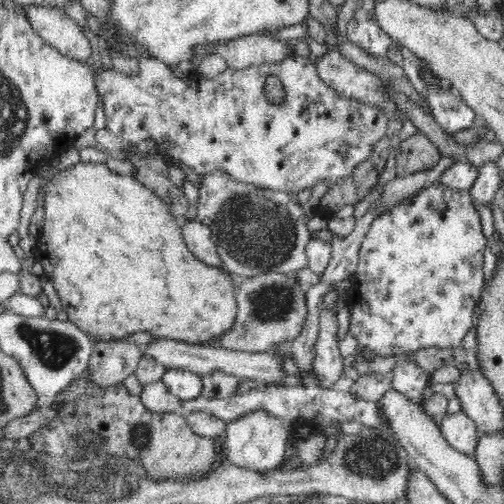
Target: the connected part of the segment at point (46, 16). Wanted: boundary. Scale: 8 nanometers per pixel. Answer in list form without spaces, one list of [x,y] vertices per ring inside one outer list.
[[[23,6],[34,31],[62,55],[82,63],[90,62],[92,46],[82,27],[66,15],[62,8],[49,6]]]

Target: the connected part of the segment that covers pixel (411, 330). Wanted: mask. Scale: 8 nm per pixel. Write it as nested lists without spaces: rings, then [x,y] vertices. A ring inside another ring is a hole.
[[[438,181],[436,184],[431,184],[423,188],[414,198],[410,198],[410,200],[406,200],[406,202],[392,207],[389,211],[380,213],[366,229],[366,231],[363,231],[365,237],[359,248],[357,269],[352,276],[353,286],[347,298],[347,305],[351,313],[349,332],[358,339],[356,350],[358,350],[359,357],[354,359],[354,361],[369,361],[375,357],[414,352],[420,348],[426,347],[436,346],[438,348],[454,349],[460,346],[461,340],[466,336],[468,330],[473,327],[472,313],[483,293],[484,275],[482,268],[484,264],[484,250],[486,250],[487,247],[487,240],[484,237],[484,233],[482,233],[484,230],[482,229],[482,225],[480,225],[480,215],[472,203],[471,191],[453,189]]]

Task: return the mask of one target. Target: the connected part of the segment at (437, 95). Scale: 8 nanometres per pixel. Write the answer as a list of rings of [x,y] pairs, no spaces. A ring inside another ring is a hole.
[[[420,71],[420,78],[425,82],[428,96],[428,106],[434,120],[446,133],[466,130],[474,126],[477,119],[475,112],[452,89],[441,88],[437,84],[438,77],[432,73]]]

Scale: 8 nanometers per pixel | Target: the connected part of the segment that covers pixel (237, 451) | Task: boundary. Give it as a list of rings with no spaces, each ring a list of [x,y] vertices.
[[[255,411],[227,423],[226,444],[221,457],[255,474],[279,469],[286,454],[286,447],[291,441],[290,434],[289,423],[270,415],[270,412]]]

